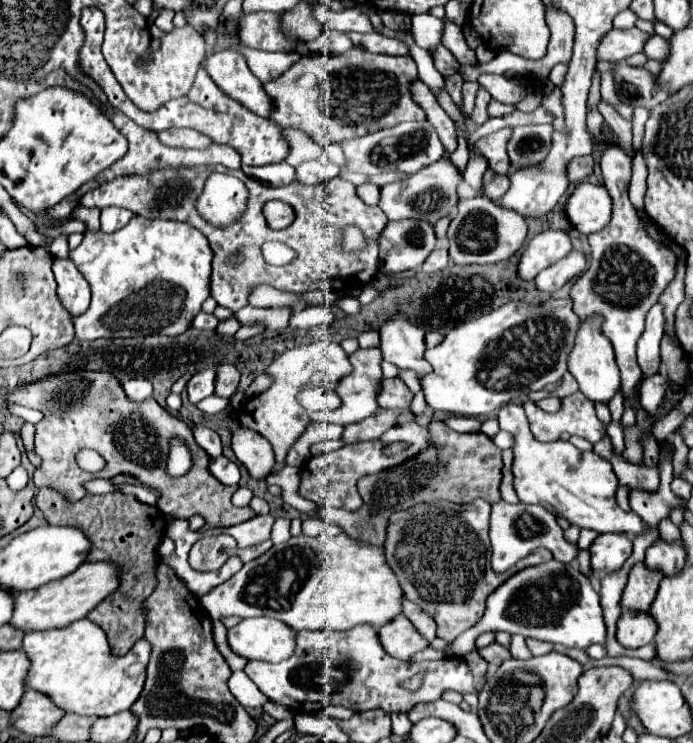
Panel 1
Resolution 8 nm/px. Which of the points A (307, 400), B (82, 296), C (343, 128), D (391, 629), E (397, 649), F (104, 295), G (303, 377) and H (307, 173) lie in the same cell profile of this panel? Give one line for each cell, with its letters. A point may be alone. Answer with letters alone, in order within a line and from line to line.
A
B
C
D E
F
G
H

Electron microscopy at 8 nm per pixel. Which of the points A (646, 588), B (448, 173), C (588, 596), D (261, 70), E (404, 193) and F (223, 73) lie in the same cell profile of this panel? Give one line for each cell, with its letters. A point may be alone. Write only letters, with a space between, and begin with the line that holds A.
A
B E
C
D
F

